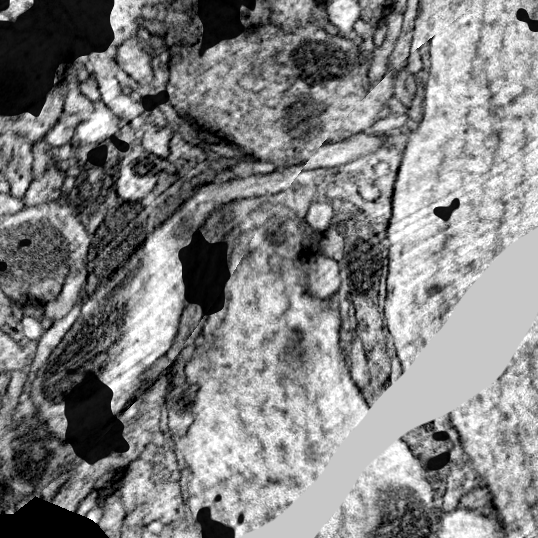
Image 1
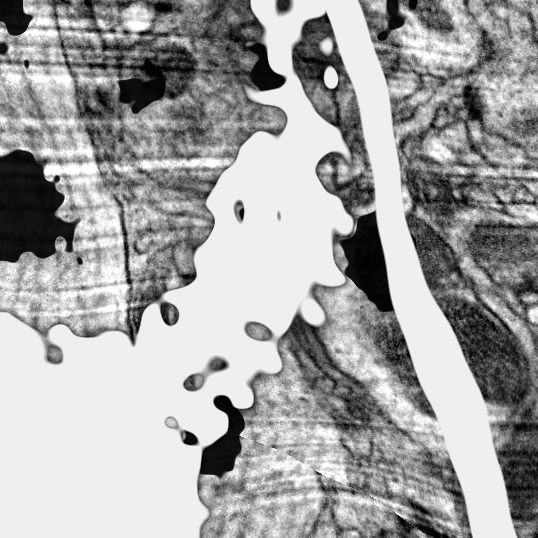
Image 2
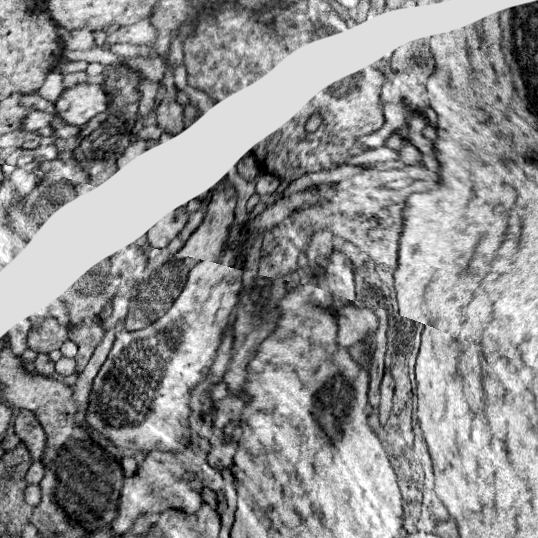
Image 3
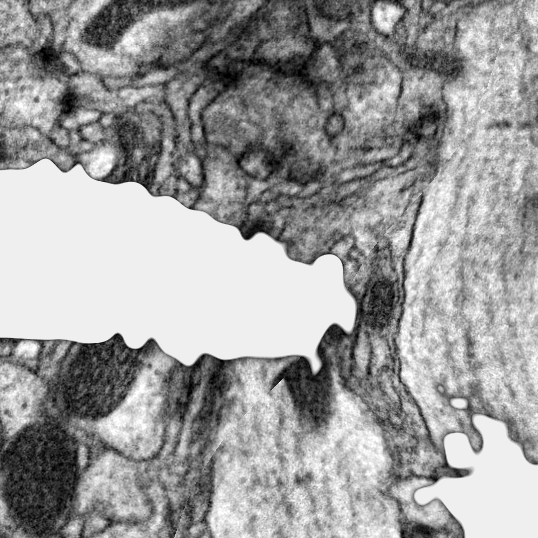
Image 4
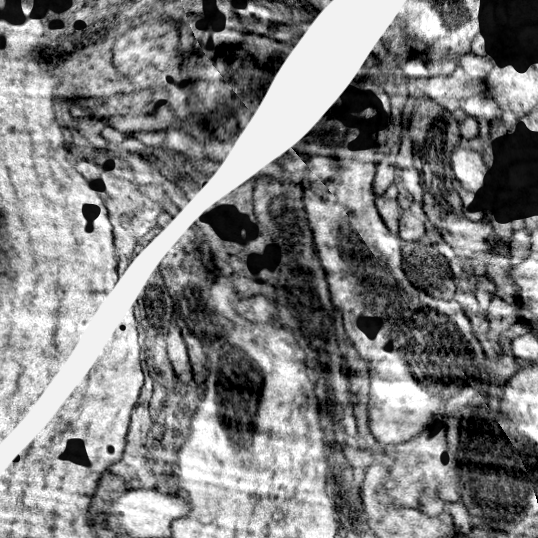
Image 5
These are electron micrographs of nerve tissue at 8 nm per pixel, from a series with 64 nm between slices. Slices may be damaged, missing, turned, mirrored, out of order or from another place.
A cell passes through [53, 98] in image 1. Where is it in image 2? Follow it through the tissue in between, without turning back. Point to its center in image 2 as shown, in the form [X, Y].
[507, 159]

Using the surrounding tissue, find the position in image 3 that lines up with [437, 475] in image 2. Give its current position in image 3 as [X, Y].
[139, 477]

